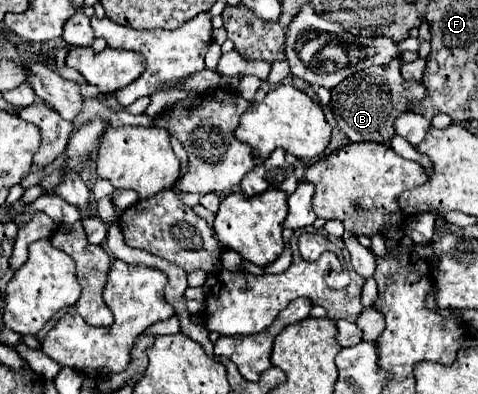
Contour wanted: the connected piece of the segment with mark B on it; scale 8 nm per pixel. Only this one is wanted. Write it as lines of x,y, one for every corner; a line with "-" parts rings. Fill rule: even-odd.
400,59
392,61
392,65
386,67
370,67
366,71
360,71
348,79
344,79
340,85
332,89
332,113
336,117
338,127
348,135
350,141
374,141
374,143
390,143
394,135
394,121
400,113
408,111
410,103
422,101
426,89
416,85
408,85
408,81
400,75

